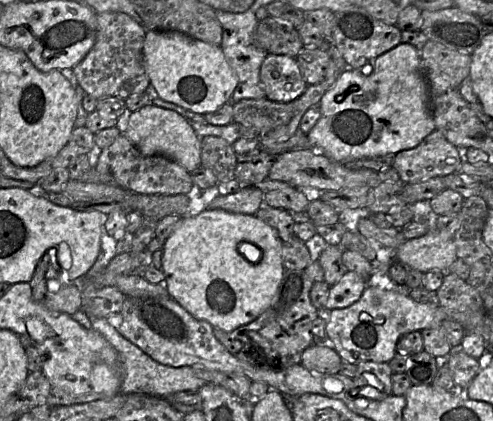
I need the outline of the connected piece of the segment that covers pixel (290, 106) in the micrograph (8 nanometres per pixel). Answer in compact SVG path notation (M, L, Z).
M331 58L326 75L323 81L318 84L308 85L304 93L291 102L275 102L267 98L262 99L242 99L233 104L233 122L237 124L251 124L258 130L260 140L266 142L282 142L293 136L299 129L300 120L303 114L319 102L325 92L336 82L343 70Z

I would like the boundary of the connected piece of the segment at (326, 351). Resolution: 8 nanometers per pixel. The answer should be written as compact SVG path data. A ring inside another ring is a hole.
M314 342L303 351L300 364L312 373L338 374L342 363L333 348Z

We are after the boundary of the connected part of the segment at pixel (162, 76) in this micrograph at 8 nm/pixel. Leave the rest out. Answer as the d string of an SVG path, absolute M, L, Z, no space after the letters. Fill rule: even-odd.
M146 31L143 61L150 85L158 97L199 114L230 102L238 78L219 46L176 31Z

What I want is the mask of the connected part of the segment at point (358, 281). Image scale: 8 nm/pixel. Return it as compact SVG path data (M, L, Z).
M348 271L336 285L330 286L325 308L333 310L352 305L361 298L366 287L364 278Z

